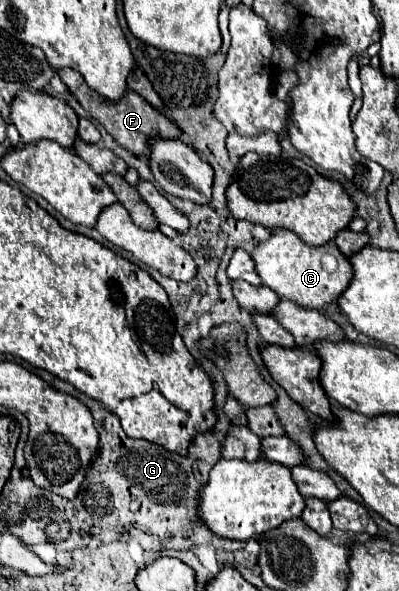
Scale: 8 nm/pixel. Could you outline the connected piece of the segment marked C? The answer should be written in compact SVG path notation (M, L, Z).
M277 229L273 235L259 243L251 253L257 273L263 281L263 285L271 287L281 299L289 299L305 309L317 309L323 311L325 305L339 299L339 295L347 289L349 281L353 279L353 267L349 259L335 247L311 247L297 233L289 229Z

